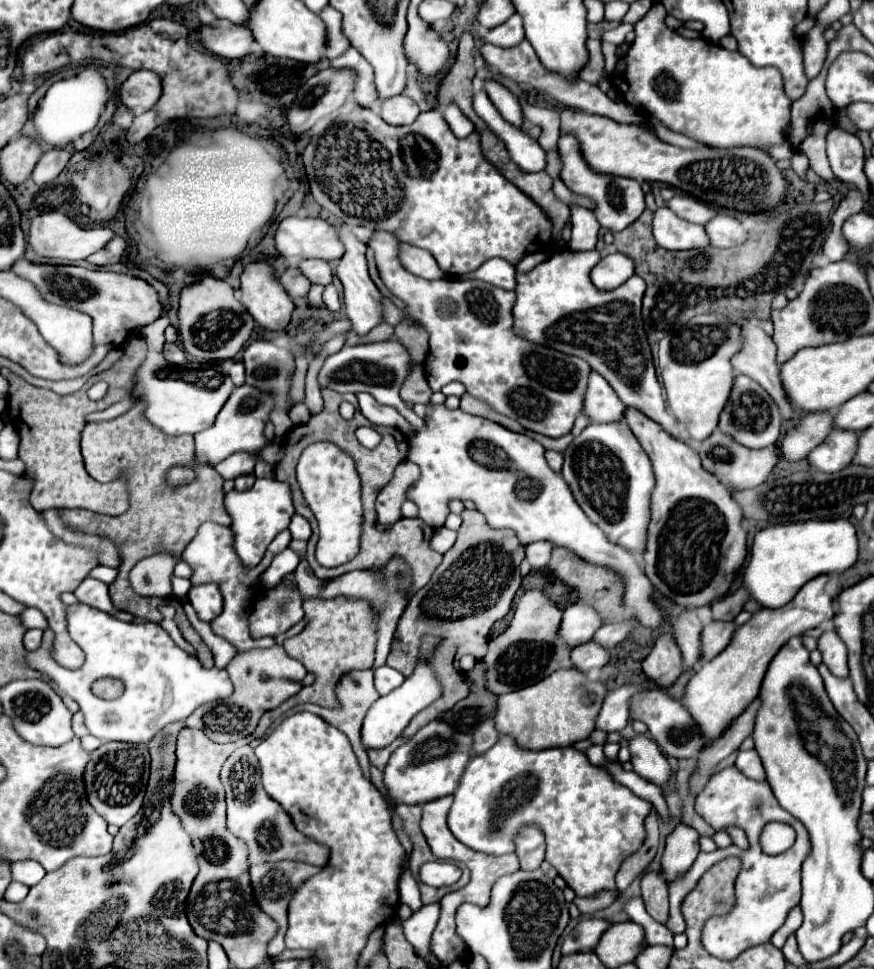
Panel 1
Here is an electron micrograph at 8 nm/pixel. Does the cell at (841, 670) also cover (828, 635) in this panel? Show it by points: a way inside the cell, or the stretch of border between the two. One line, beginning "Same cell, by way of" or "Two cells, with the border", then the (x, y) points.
Same cell, by way of (841, 664)

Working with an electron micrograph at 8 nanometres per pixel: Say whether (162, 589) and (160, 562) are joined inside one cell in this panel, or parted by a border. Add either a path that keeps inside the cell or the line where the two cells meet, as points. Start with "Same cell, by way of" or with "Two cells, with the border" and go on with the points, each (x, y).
Same cell, by way of (163, 576)

